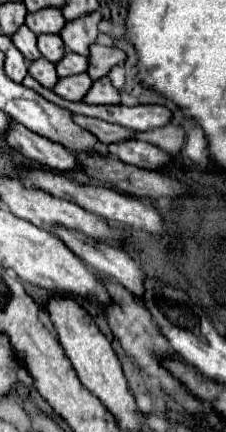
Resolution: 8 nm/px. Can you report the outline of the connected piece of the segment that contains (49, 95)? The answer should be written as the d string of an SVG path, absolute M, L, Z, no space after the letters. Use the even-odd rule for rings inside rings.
M26 75L22 85L26 87L34 87L34 91L38 91L42 97L46 97L48 101L70 109L76 115L88 115L88 117L96 117L108 123L116 123L134 131L148 131L148 129L156 129L156 127L164 127L172 121L172 111L164 105L136 105L136 107L126 107L126 105L88 105L88 103L70 103L66 99L62 99L60 95L56 95L52 89L42 87L32 75Z

